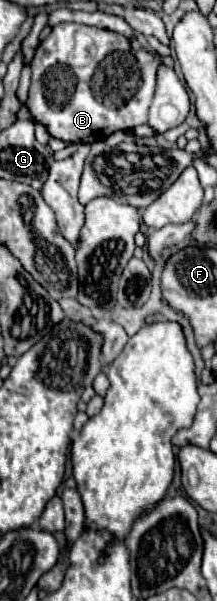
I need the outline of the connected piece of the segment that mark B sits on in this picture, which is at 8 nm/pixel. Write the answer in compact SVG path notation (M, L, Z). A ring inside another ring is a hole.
M60 23L38 45L34 61L30 63L32 83L26 105L54 139L68 143L100 141L114 131L128 131L148 123L158 67L156 57L152 59L146 49L130 45L120 33L78 23ZM78 31L86 31L96 43L96 57L86 67L72 67L68 63Z

